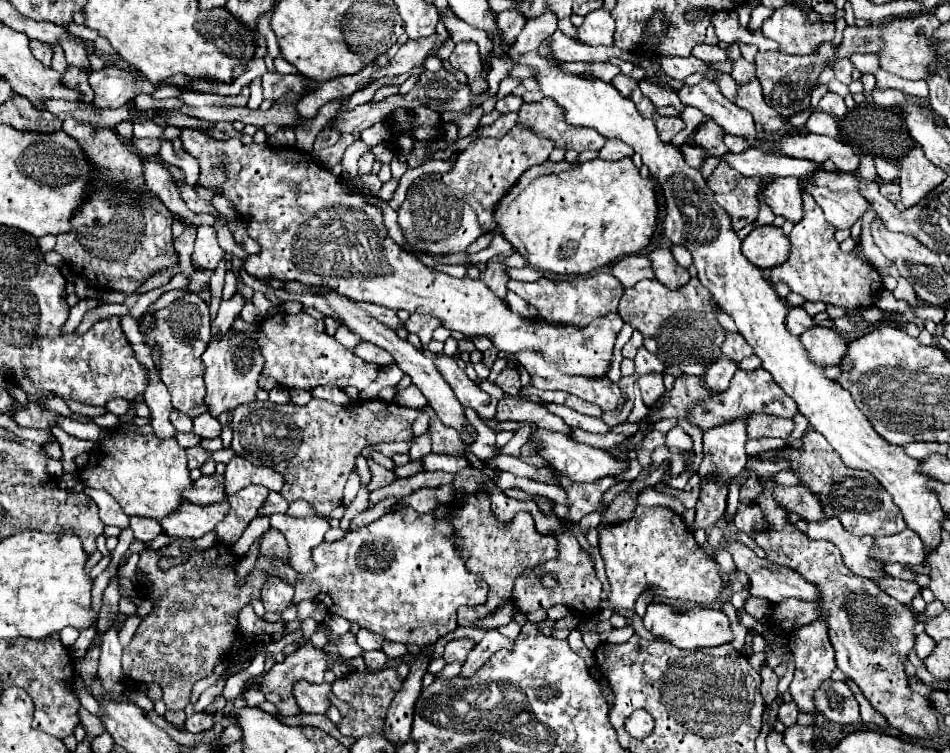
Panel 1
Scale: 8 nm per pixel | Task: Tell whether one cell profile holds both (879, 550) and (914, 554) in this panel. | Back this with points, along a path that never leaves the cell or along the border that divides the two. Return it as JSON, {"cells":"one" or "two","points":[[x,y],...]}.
{"cells":"one","points":[[896,557]]}

